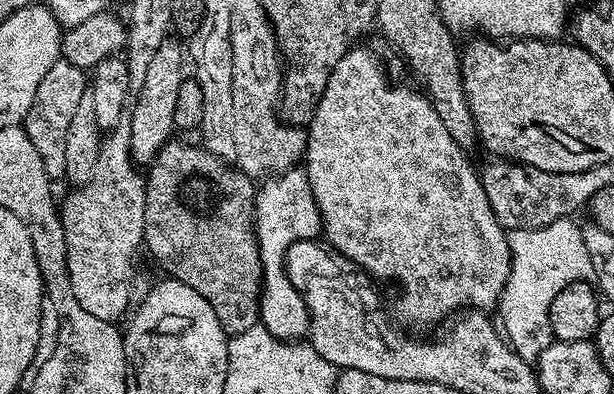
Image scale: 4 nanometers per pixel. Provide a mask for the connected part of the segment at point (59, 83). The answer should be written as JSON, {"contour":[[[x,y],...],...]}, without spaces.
{"contour":[[[62,59],[54,63],[47,75],[43,75],[43,83],[39,83],[39,91],[35,91],[31,111],[26,115],[23,126],[32,143],[35,143],[35,148],[43,159],[46,174],[51,179],[64,178],[67,163],[67,123],[71,123],[75,116],[75,107],[79,107],[79,99],[83,99],[86,91],[86,70]]]}

